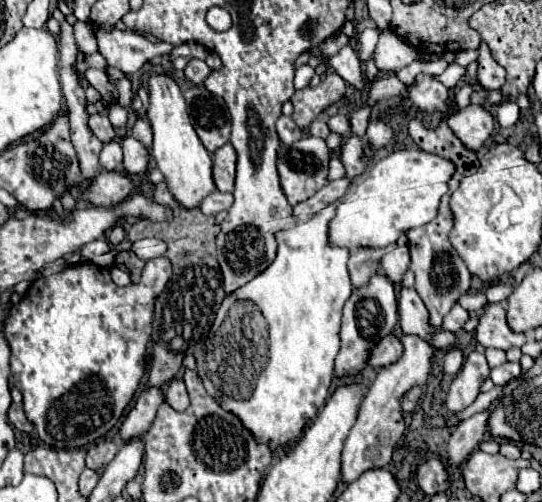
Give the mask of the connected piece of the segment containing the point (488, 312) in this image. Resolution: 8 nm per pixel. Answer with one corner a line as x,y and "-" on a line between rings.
493,303
481,315
481,323
475,331
475,339
483,347
507,351
511,347
521,347
525,343
525,333
511,331
505,321
505,309
499,303

